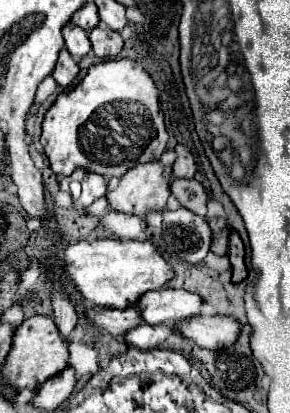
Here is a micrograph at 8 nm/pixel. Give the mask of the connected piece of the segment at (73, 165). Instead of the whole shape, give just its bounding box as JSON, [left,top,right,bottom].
[40,59,168,209]

